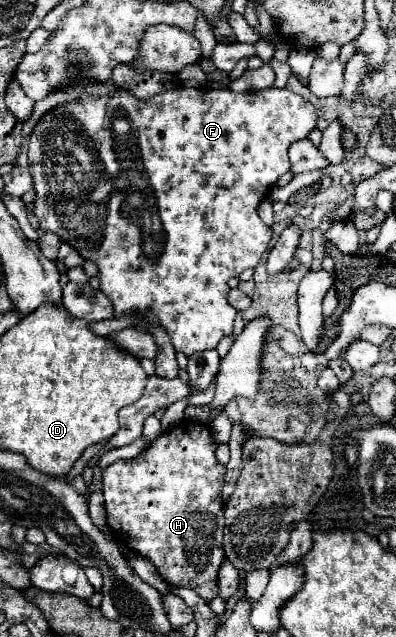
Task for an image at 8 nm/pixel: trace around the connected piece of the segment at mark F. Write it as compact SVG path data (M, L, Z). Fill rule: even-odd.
M175 87L165 93L159 93L147 101L137 101L131 93L123 89L115 89L111 95L93 99L83 97L77 103L67 103L63 107L53 109L43 117L43 121L35 127L29 143L29 163L31 173L35 179L35 191L37 201L33 213L37 215L41 229L53 231L61 237L61 241L67 241L71 247L75 247L81 257L91 259L99 267L99 279L101 279L101 291L113 301L115 311L121 315L137 315L139 325L135 329L151 329L151 323L159 321L173 345L175 351L185 353L187 357L195 351L215 349L217 343L233 333L233 321L237 311L227 303L229 277L237 277L241 271L249 267L257 267L261 261L261 255L267 251L271 241L271 227L267 227L261 217L257 215L257 207L265 193L271 189L271 185L289 171L289 157L287 149L291 143L307 139L309 131L317 127L317 109L313 103L305 101L303 97L295 95L289 89L263 89L263 91L245 91L245 93L233 93L231 89L211 89L211 87Z

